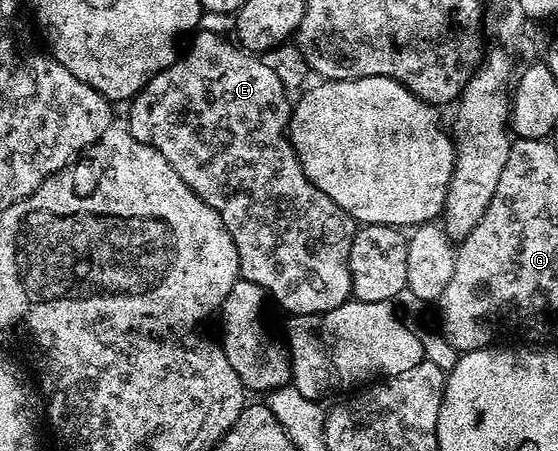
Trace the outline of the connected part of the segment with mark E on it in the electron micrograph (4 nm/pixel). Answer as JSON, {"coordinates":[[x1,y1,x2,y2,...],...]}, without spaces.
{"coordinates":[[195,32,190,50,185,50,129,102,128,131,140,143,160,151,172,163,176,175,220,215,232,243,236,243,245,280,266,290,273,300,282,301,287,314,332,311,352,297,348,255,356,223,304,173,289,135,292,97,272,71,269,60,247,53,218,33,202,32]]}

